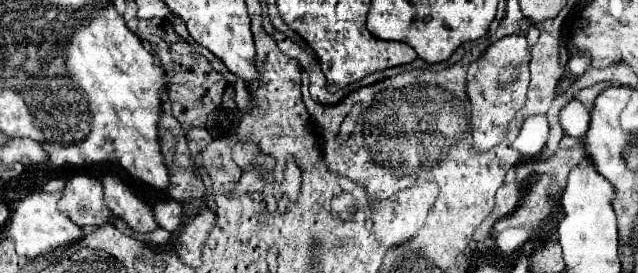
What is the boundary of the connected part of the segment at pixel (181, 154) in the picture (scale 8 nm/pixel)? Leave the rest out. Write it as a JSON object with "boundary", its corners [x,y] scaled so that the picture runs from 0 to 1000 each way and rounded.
{"boundary":[[[254,410],[251,535],[266,630],[263,718],[279,740],[317,725],[323,696],[317,652],[304,630],[304,601],[298,586],[298,549],[288,498],[292,484],[285,476],[282,447],[266,410]]]}

